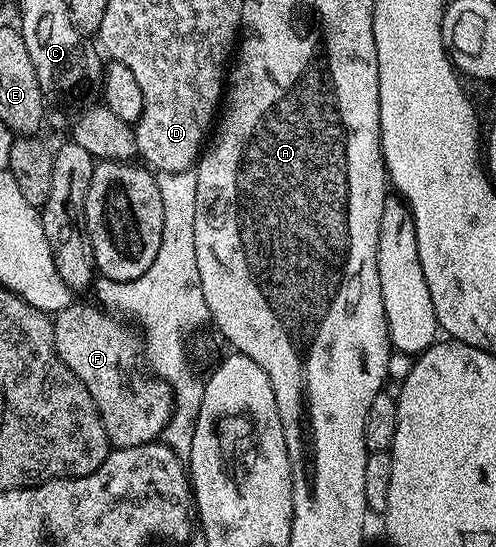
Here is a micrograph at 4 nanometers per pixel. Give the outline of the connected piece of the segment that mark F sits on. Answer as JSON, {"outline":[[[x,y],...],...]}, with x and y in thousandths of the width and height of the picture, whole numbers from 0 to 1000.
{"outline":[[[145,552],[129,567],[107,572],[109,638],[137,676],[177,706],[177,720],[194,735],[194,750],[230,819],[308,812],[351,753],[347,713],[298,678],[280,601],[181,556]]]}

